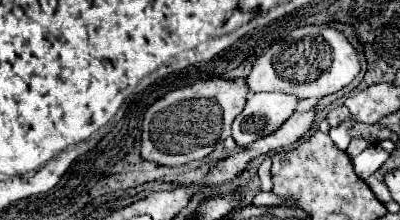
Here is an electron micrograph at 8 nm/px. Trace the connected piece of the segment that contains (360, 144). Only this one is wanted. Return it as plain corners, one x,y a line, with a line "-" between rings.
355,137
355,139
351,139
351,143
347,147
347,155
349,157
355,157
355,155
359,155
363,149
367,149
371,145
375,145
375,141
371,141
367,137

